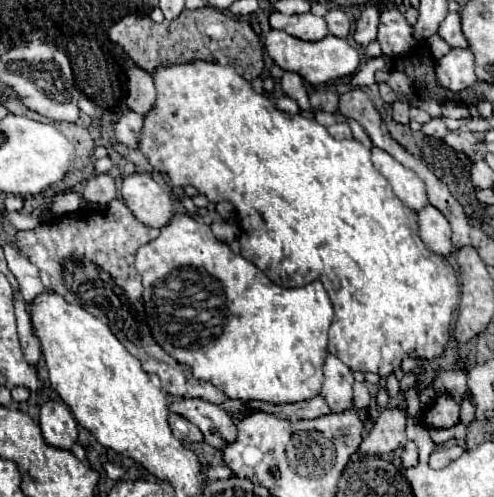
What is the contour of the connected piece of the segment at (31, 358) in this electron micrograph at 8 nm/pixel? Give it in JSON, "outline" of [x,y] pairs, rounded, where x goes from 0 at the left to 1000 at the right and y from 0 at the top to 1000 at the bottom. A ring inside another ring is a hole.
{"outline":[[[28,584],[28,624],[32,624],[32,640],[36,640],[36,676],[40,676],[40,692],[45,692],[45,704],[53,712],[53,724],[61,732],[77,732],[81,716],[85,716],[81,712],[81,688],[65,664],[57,616],[40,600],[40,588],[32,588],[32,584]]]}

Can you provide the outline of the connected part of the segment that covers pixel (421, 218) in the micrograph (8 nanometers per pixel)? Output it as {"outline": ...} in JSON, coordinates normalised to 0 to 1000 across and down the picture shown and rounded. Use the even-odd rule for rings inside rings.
{"outline":[[[870,410],[858,414],[846,427],[846,455],[850,455],[846,471],[850,471],[854,487],[862,491],[862,499],[870,499],[874,507],[883,507],[891,515],[911,515],[919,507],[911,451],[891,423],[883,423]]]}

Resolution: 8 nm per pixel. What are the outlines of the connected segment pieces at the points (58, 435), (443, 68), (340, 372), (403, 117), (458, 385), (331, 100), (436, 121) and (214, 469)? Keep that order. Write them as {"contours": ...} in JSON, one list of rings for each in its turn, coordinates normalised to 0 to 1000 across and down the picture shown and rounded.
{"contours":[[[[97,805],[81,821],[81,861],[85,861],[89,885],[113,901],[142,905],[146,893],[158,885],[154,845],[146,829],[126,809],[113,809],[113,805]]],[[[911,97],[903,113],[883,121],[887,169],[915,185],[943,181],[968,161],[960,133],[964,125],[951,97]]],[[[664,712],[656,724],[656,769],[648,781],[648,797],[668,817],[668,829],[692,833],[717,817],[717,793],[713,793],[713,748],[709,740],[688,728],[680,716]]],[[[798,205],[794,217],[798,217],[798,241],[810,245],[810,249],[826,249],[826,221],[830,221],[830,213],[818,209],[818,205]]],[[[907,744],[907,748],[891,748],[879,761],[879,785],[887,793],[887,785],[919,785],[919,793],[927,793],[927,809],[935,809],[947,777],[943,777],[943,757],[935,748],[923,744]]],[[[648,181],[628,189],[632,217],[648,217],[652,225],[680,225],[684,221],[684,189],[668,181]]],[[[874,237],[866,249],[854,254],[854,266],[862,274],[874,274],[874,278],[899,278],[907,270],[907,258],[891,237]]],[[[415,936],[409,940],[409,950],[413,950],[413,958],[417,958],[417,968],[431,964],[457,966],[474,956],[457,936]]]]}

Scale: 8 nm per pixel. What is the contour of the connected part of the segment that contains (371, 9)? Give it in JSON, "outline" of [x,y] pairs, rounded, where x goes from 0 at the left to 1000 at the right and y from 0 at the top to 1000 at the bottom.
{"outline":[[[741,12],[733,32],[721,44],[721,60],[717,60],[717,80],[729,93],[745,93],[753,80],[761,80],[761,56],[765,56],[765,36],[769,24],[761,12]]]}

